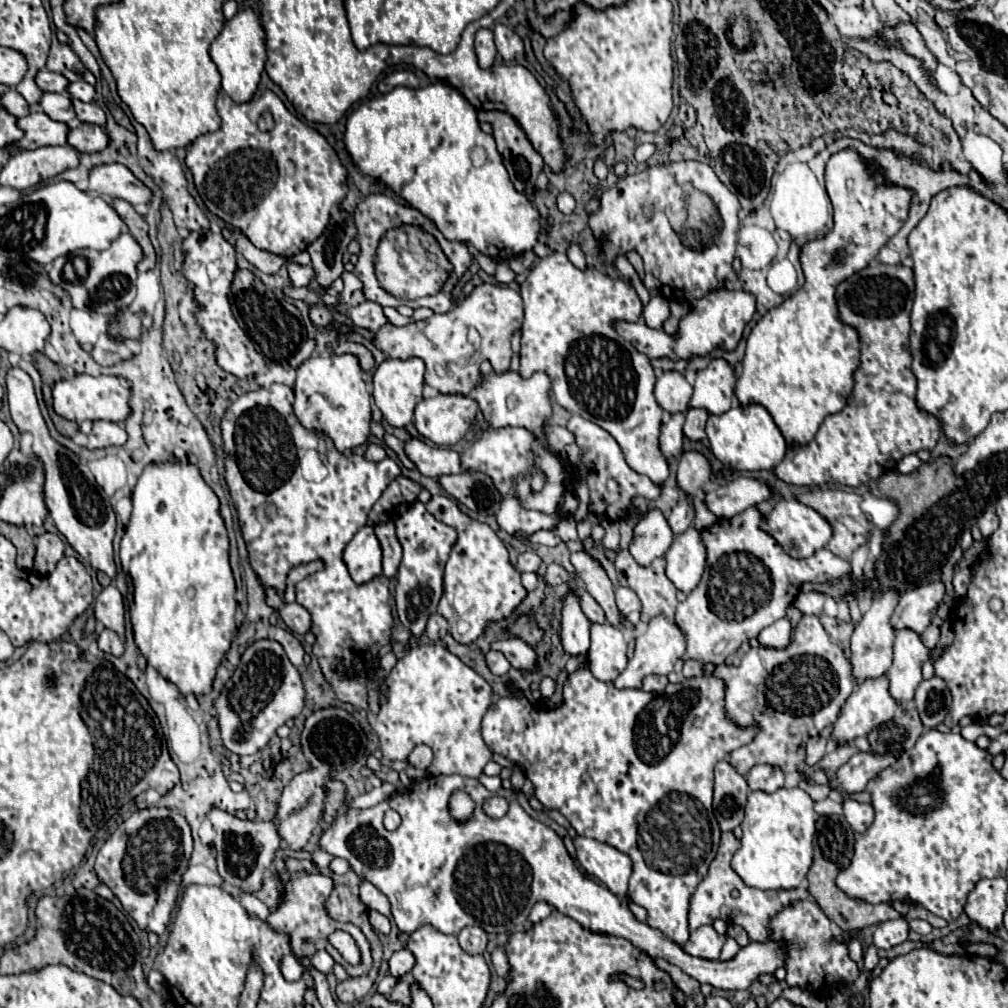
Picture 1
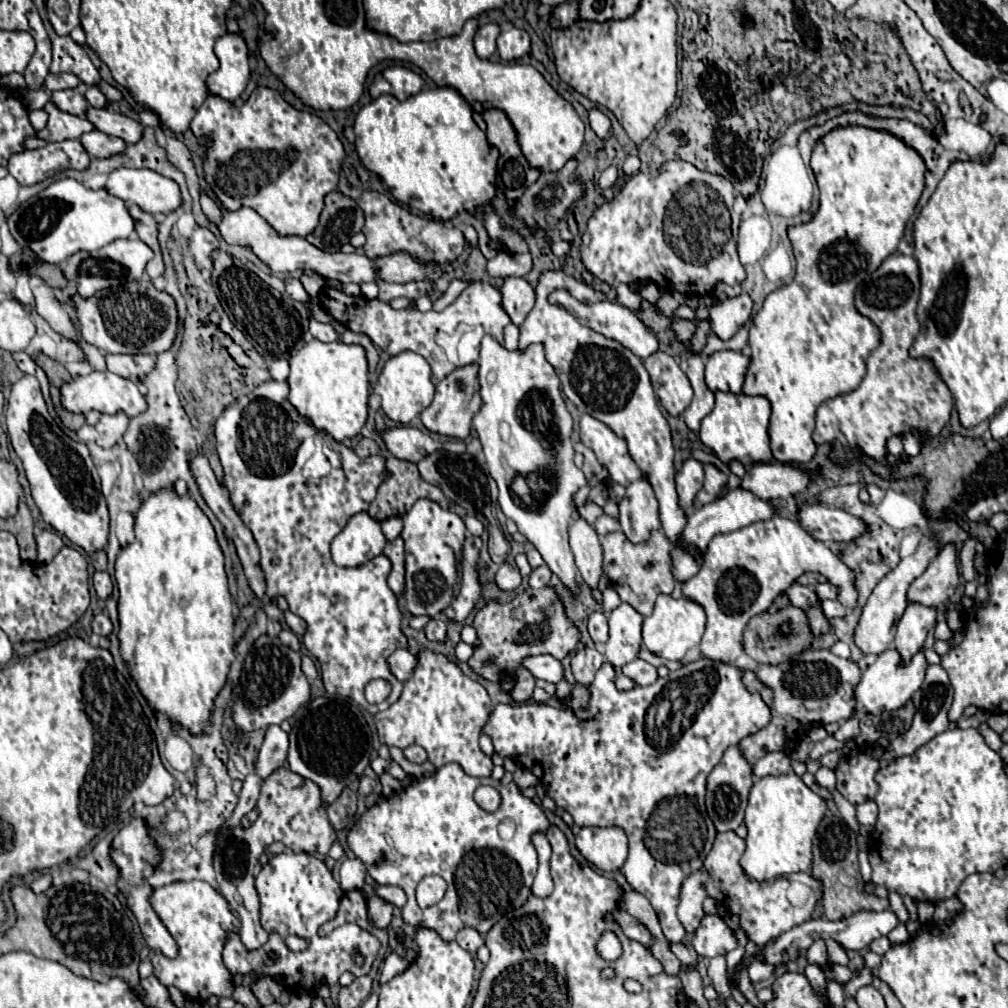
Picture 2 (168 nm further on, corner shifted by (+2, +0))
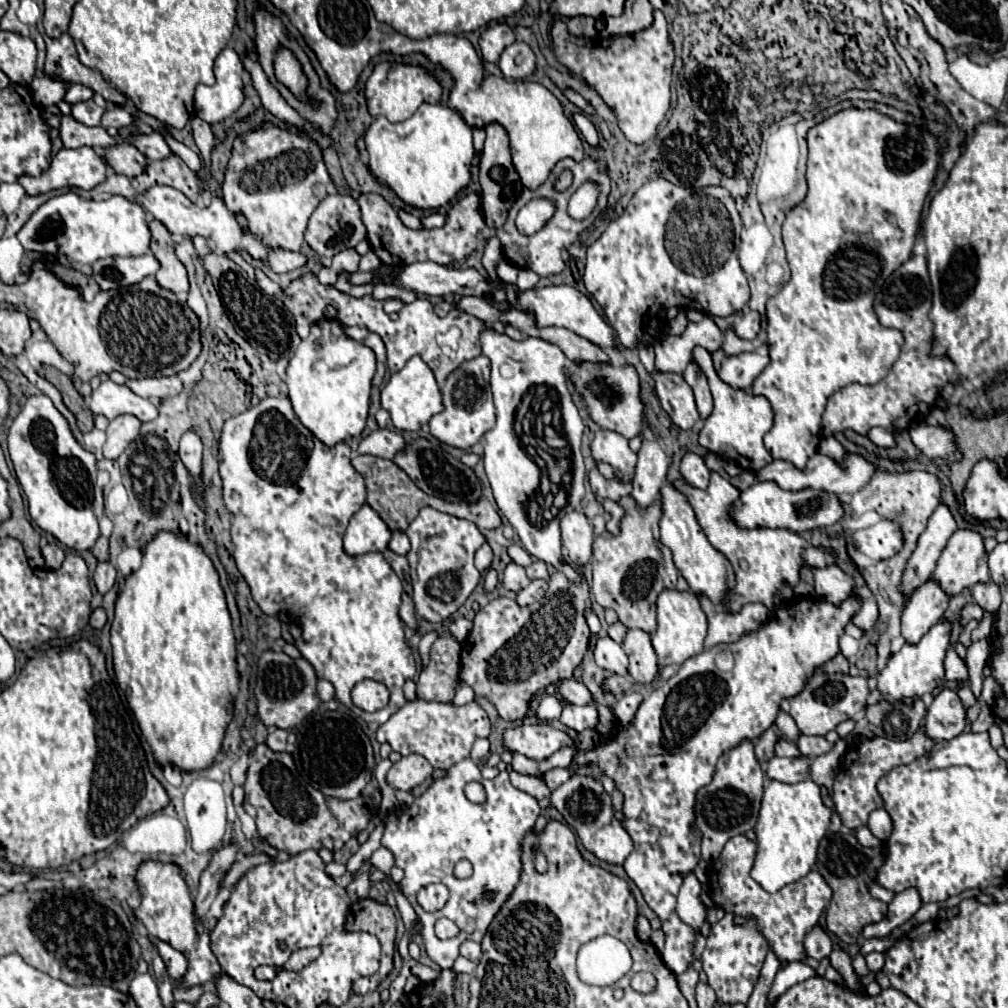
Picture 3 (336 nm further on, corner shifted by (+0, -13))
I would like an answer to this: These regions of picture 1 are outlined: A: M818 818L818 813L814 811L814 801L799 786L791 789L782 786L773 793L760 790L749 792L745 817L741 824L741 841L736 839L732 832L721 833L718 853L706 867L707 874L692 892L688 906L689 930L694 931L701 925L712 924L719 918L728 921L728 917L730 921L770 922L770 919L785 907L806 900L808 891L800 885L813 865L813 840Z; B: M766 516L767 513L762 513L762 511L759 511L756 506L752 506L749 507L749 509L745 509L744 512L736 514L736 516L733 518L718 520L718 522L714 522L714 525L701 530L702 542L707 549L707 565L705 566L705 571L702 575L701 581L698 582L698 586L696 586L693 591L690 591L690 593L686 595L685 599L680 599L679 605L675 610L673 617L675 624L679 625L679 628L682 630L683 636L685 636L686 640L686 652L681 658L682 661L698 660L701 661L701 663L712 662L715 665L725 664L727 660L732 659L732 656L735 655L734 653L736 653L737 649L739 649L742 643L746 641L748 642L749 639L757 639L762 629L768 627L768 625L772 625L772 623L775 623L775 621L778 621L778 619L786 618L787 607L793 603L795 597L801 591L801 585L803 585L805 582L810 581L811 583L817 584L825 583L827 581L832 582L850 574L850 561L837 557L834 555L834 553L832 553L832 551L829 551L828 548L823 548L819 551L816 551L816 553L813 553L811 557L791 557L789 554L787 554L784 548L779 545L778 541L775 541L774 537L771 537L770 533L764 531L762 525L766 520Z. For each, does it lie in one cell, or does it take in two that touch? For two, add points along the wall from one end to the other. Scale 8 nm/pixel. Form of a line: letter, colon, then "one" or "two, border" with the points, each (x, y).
A: two, border (741, 841), (740, 846), (730, 860), (730, 865), (750, 887), (762, 889), (799, 887)
B: one

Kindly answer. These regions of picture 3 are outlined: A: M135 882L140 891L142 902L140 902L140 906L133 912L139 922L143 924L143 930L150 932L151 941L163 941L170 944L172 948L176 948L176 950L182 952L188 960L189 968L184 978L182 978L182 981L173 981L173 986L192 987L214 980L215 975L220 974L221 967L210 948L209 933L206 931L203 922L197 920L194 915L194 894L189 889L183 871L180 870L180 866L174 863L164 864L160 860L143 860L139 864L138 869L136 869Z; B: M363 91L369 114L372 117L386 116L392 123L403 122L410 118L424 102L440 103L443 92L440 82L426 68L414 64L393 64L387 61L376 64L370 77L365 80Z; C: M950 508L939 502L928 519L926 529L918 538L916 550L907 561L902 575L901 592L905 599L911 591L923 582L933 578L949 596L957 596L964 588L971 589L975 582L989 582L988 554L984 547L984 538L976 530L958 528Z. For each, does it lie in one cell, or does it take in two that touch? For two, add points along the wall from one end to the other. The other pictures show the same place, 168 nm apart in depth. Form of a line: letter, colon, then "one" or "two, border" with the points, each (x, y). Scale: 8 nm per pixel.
A: one
B: one
C: two, border (958, 528), (948, 538), (941, 550), (931, 577)

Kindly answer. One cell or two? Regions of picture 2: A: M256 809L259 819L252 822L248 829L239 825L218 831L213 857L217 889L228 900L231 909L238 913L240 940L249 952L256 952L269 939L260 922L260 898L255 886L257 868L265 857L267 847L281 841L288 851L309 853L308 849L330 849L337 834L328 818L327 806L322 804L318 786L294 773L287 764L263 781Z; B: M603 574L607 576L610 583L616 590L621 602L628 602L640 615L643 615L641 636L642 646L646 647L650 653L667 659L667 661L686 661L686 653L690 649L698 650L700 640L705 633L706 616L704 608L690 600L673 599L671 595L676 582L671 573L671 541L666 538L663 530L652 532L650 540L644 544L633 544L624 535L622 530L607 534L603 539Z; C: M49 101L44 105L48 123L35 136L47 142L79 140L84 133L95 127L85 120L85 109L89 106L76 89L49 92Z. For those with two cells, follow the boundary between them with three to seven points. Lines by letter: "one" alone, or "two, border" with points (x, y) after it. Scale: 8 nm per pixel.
A: one
B: two, border (669, 596), (661, 594), (654, 601), (651, 612), (644, 618)
C: two, border (49, 101), (60, 111), (84, 116)

